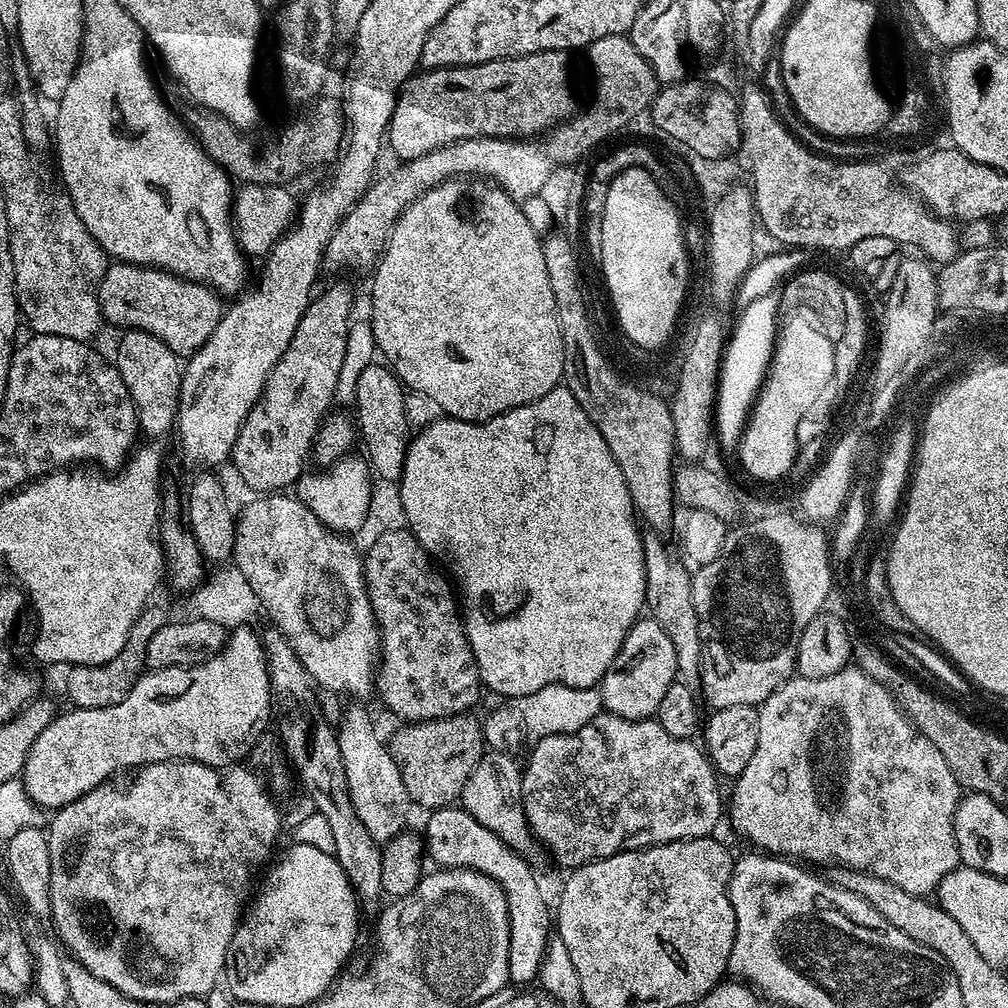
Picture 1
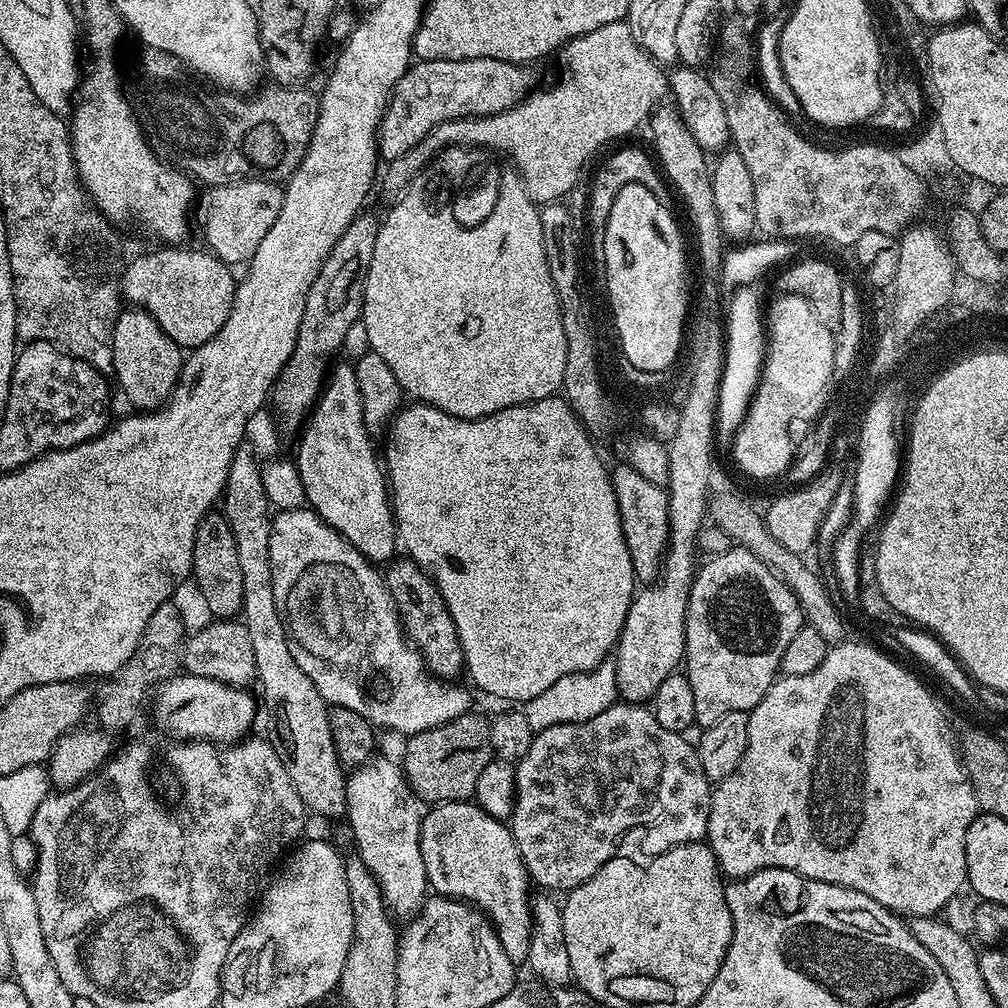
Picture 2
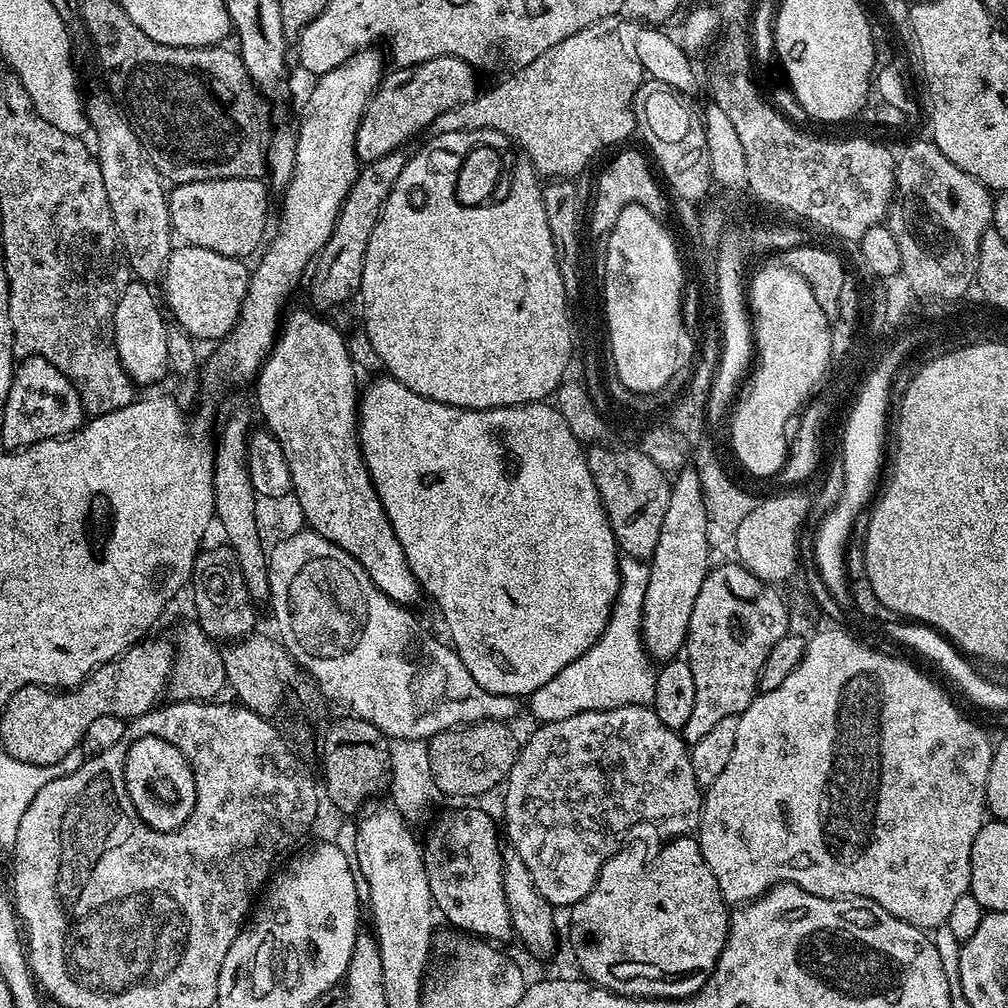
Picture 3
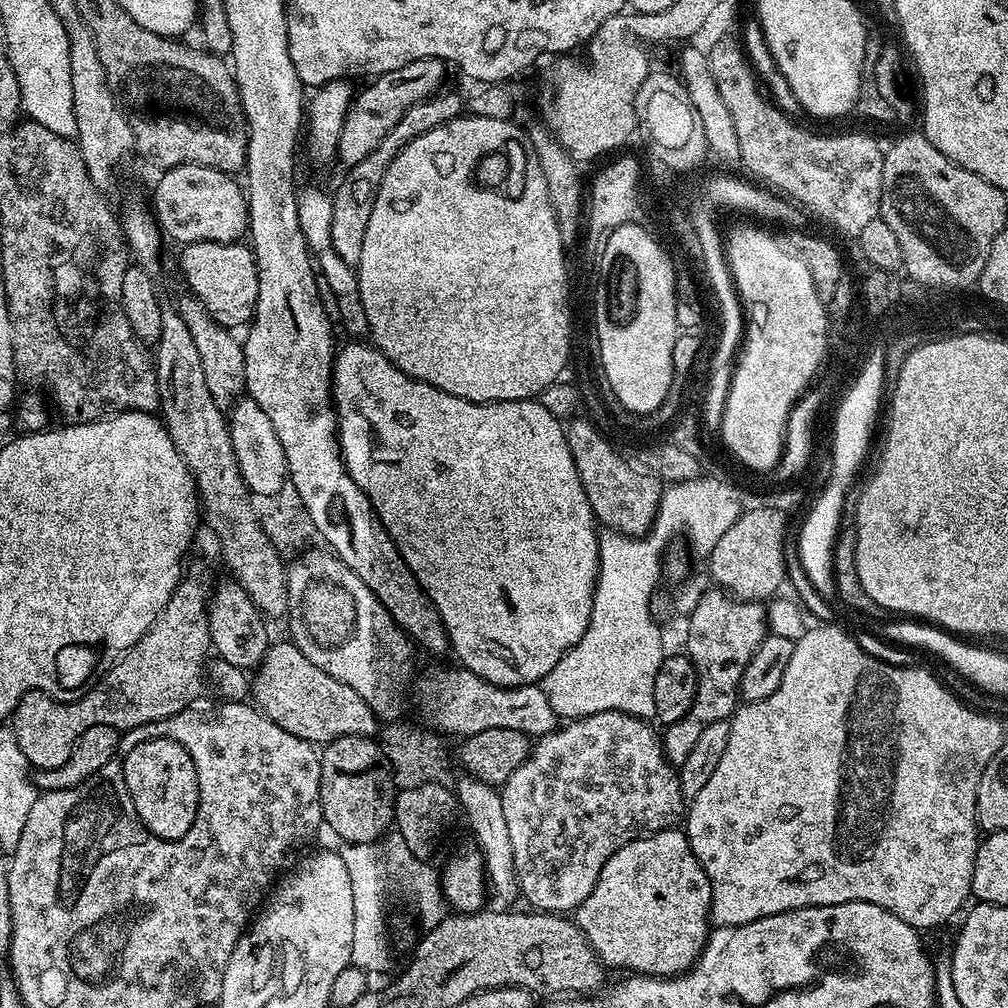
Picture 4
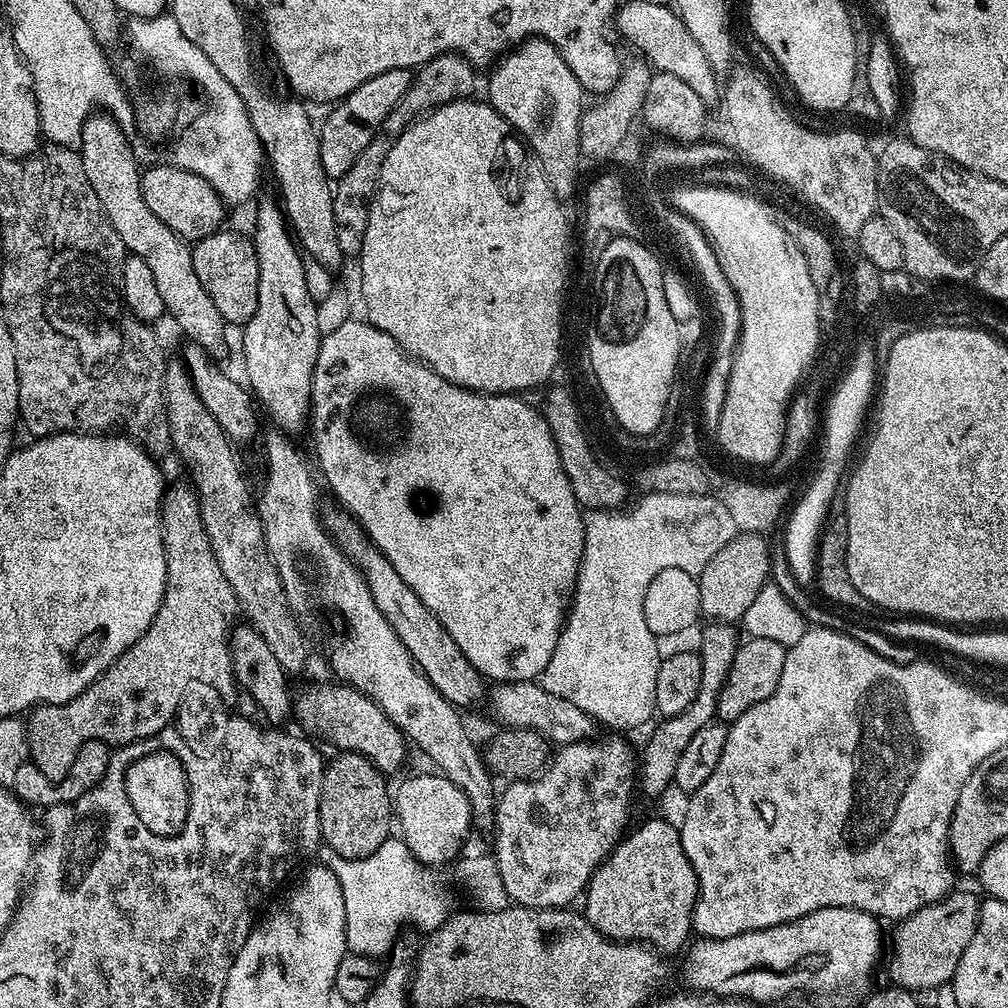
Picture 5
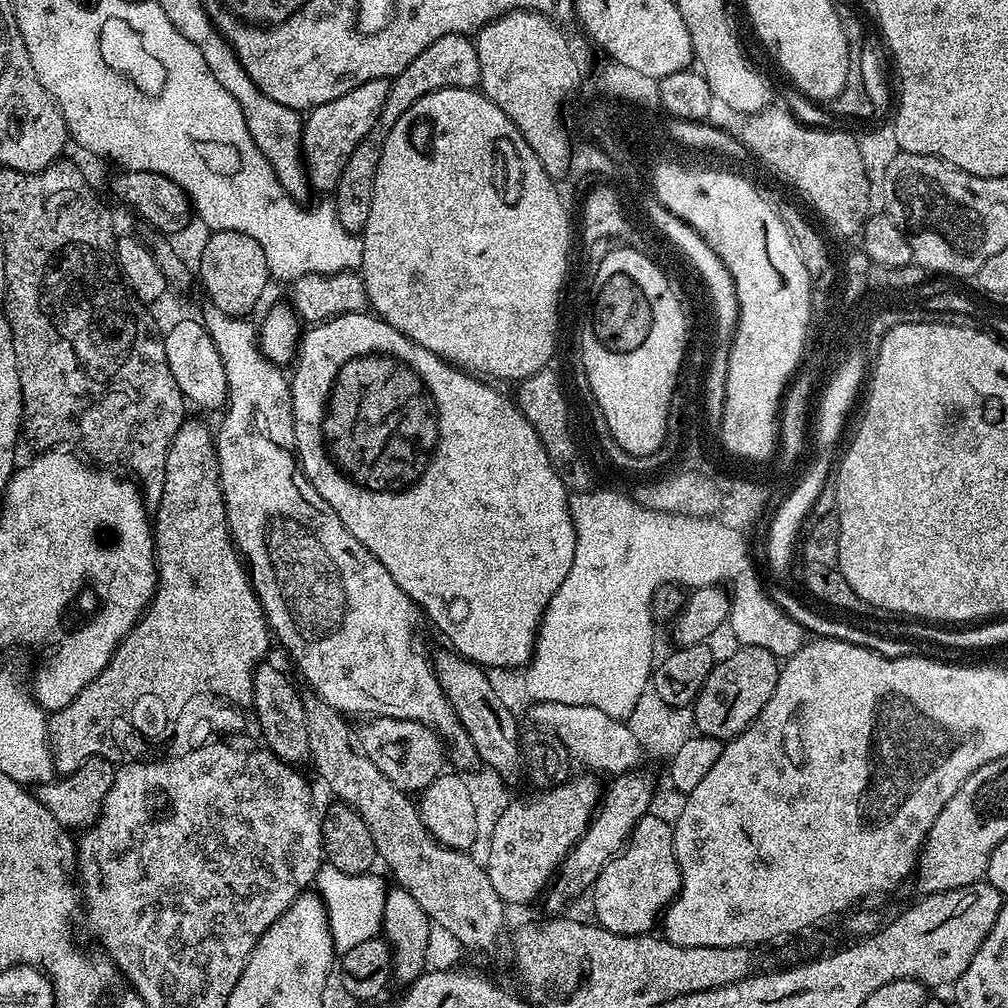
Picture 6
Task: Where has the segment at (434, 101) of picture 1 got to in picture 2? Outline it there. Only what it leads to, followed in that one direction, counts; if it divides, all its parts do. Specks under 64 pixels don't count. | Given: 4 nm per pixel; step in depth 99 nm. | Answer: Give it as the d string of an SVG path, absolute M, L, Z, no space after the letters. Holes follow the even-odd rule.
M470 58L469 60L421 60L413 63L398 78L392 88L392 97L388 100L388 109L376 133L376 151L381 161L387 162L394 158L402 158L406 150L410 150L430 130L434 130L447 120L464 120L468 116L493 116L502 110L510 110L519 104L529 92L533 91L536 76L531 67L524 64L512 64L509 60L494 58Z

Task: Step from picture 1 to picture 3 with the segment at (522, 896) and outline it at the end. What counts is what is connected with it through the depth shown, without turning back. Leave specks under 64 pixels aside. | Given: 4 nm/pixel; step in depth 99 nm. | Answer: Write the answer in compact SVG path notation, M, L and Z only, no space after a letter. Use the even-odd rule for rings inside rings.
M452 808L442 813L428 841L423 841L422 851L432 903L439 915L441 912L461 933L488 942L513 939L510 910L502 894L502 836L490 813L480 808Z

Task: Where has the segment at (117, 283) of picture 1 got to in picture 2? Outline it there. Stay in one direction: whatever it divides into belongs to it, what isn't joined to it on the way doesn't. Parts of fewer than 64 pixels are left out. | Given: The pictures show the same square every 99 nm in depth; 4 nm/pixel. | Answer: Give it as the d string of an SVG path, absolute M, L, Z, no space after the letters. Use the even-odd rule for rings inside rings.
M160 246L157 252L148 252L145 256L140 256L136 261L129 263L125 267L123 276L120 277L120 295L133 308L141 308L143 312L149 312L162 326L165 334L173 340L182 350L194 350L226 323L226 318L230 318L230 310L234 306L234 294L238 283L237 277L232 277L233 269L225 264L223 260L212 255L207 250L195 252L192 248L185 246Z

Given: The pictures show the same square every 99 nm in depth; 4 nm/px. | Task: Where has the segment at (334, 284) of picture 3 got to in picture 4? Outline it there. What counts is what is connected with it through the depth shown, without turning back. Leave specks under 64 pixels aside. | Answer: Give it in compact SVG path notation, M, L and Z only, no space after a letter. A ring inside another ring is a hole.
M441 90L435 96L426 98L406 110L398 122L394 122L394 127L362 162L358 162L354 167L347 169L337 186L336 192L331 193L332 209L334 218L330 218L330 242L335 250L346 263L355 265L362 254L362 241L366 239L366 226L370 223L370 210L374 210L374 198L378 186L382 186L382 178L386 178L386 170L390 170L390 162L401 150L408 145L411 140L450 122L454 118L465 115L466 100L456 92Z

